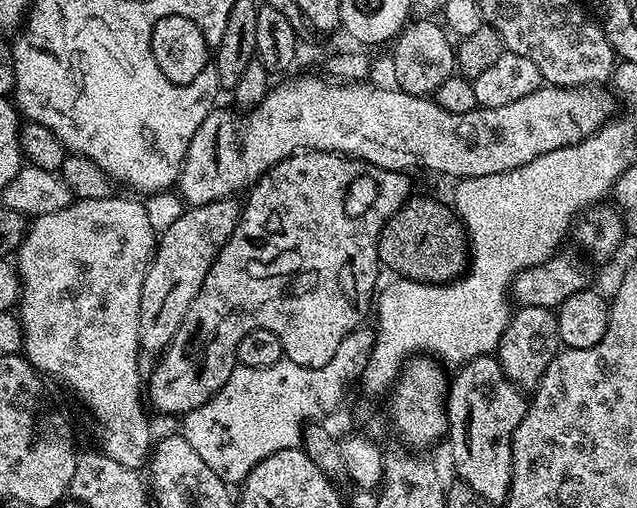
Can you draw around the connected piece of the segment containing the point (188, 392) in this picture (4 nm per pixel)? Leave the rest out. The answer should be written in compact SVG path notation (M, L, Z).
M304 150L285 158L279 164L273 165L260 180L255 181L246 193L246 196L248 195L247 204L245 200L239 214L239 221L229 238L229 242L225 242L225 246L217 254L209 274L205 274L205 282L201 286L197 298L193 298L193 306L189 306L177 334L169 342L167 349L158 357L159 365L152 370L151 376L149 372L149 383L146 385L145 392L149 397L149 404L151 400L152 405L150 404L150 407L152 409L155 407L159 412L179 412L178 414L202 409L203 405L213 399L221 390L221 386L229 380L229 374L237 366L235 358L237 342L241 342L241 338L245 338L245 334L249 334L249 330L257 330L258 328L273 330L273 334L277 334L277 338L281 338L284 357L297 362L297 366L305 366L306 368L325 366L325 362L329 362L329 358L333 358L333 354L337 354L337 346L341 346L345 337L360 327L366 321L363 319L369 316L372 311L373 301L377 296L377 285L380 283L379 272L381 273L379 232L389 217L412 195L413 189L405 177L403 172L378 168L365 163L364 160L341 156L334 152Z

